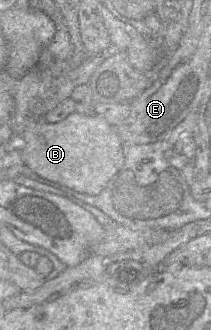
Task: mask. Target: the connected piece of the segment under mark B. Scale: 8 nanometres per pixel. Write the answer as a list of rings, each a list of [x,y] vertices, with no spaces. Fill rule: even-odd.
[[[74,112],[57,123],[30,123],[22,136],[22,159],[39,175],[88,195],[98,195],[122,168],[124,144],[105,117]]]

